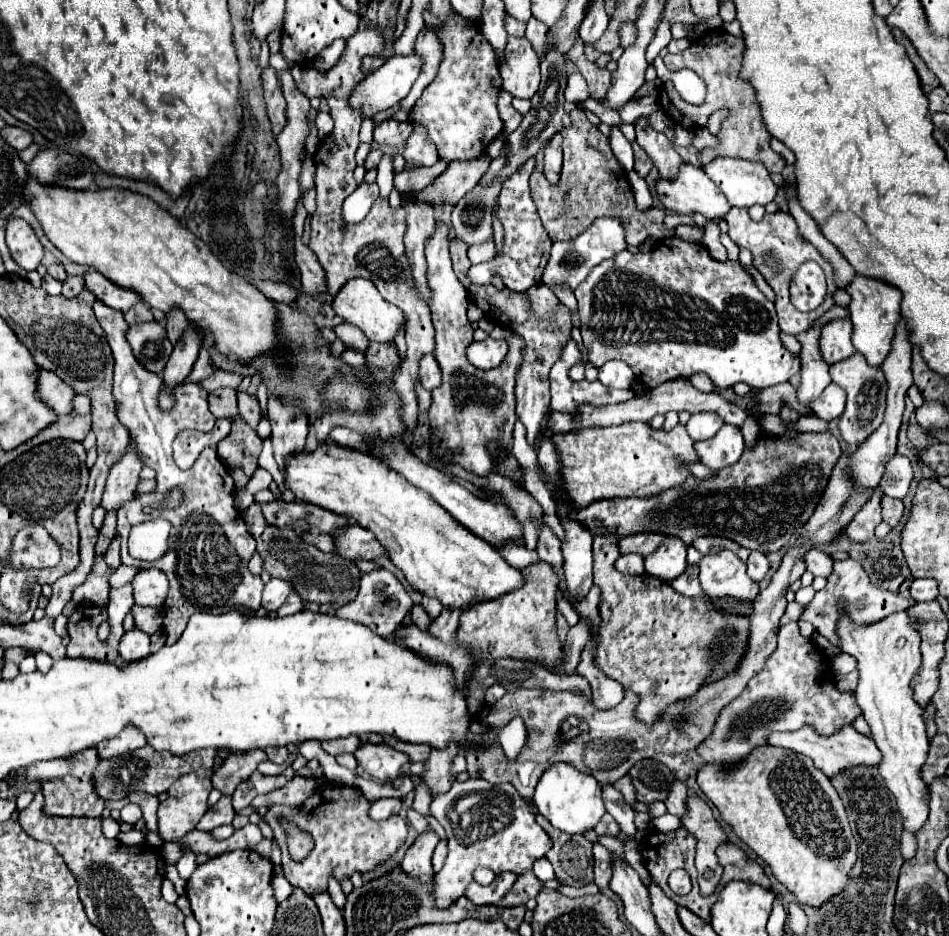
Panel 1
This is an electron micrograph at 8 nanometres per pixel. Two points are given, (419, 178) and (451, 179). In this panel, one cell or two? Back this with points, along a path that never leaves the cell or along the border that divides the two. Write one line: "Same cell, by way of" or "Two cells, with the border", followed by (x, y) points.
Two cells, with the border (417, 191), (425, 189), (427, 185), (430, 185), (437, 177), (439, 177), (439, 175), (442, 175), (444, 172)

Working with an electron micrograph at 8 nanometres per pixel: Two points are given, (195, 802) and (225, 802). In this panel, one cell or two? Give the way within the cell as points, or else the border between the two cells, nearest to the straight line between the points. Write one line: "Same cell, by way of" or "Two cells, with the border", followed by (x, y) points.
Two cells, with the border (196, 828), (196, 826), (199, 824), (199, 821), (202, 820), (203, 815), (205, 815), (208, 809)

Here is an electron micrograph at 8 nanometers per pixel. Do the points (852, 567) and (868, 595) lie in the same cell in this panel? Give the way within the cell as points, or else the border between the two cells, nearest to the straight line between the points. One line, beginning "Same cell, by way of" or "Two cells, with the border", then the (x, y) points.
Same cell, by way of (855, 590), (870, 591)

